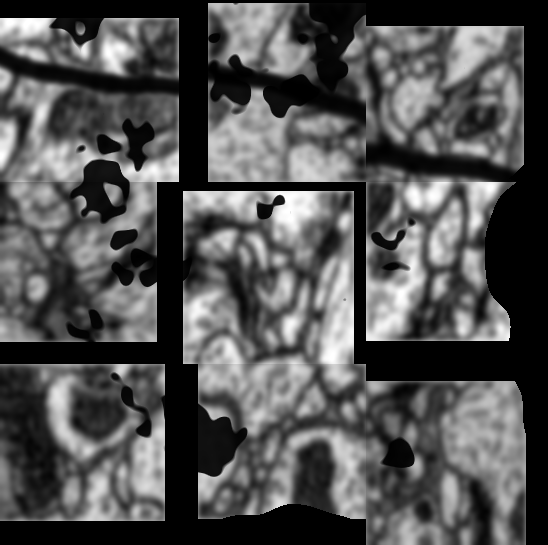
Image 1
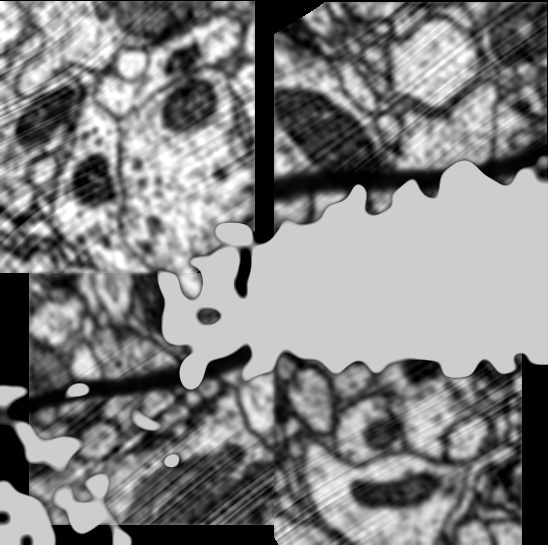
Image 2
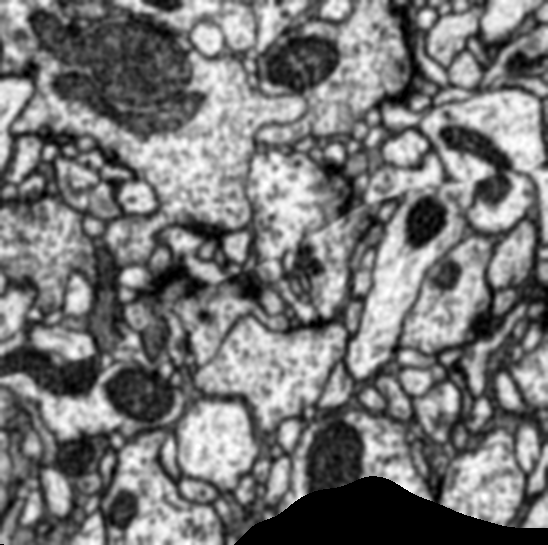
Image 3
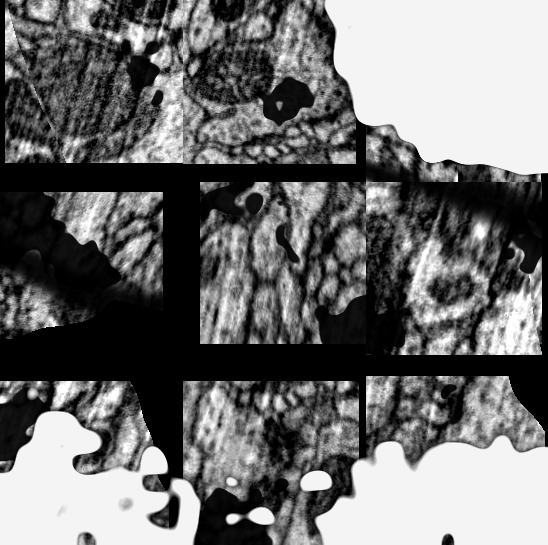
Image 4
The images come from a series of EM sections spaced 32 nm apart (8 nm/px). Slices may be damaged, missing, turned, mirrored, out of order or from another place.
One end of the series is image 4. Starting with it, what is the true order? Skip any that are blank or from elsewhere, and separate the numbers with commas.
4, 1, 3, 2

